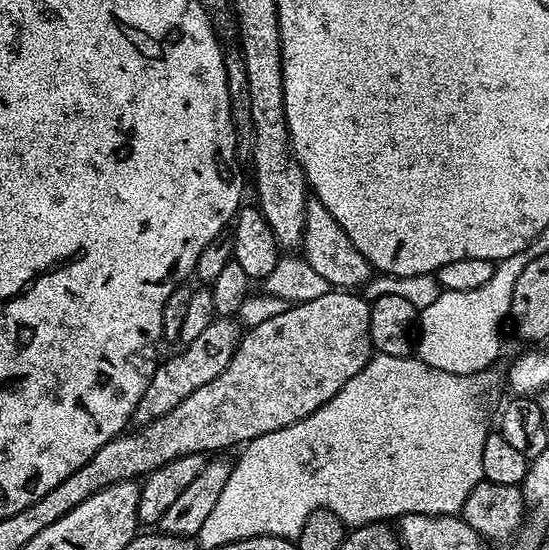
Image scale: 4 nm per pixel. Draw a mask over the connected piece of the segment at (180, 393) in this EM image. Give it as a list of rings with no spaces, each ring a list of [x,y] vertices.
[[[217,318],[194,338],[194,342],[181,347],[177,356],[172,356],[169,360],[161,359],[157,363],[154,374],[150,378],[150,386],[146,386],[146,394],[138,398],[138,406],[132,412],[131,423],[136,426],[143,426],[154,422],[154,418],[162,418],[162,414],[168,414],[182,402],[182,398],[190,398],[194,390],[199,390],[201,386],[206,386],[230,366],[230,358],[234,358],[234,350],[238,350],[242,328],[235,319]]]

